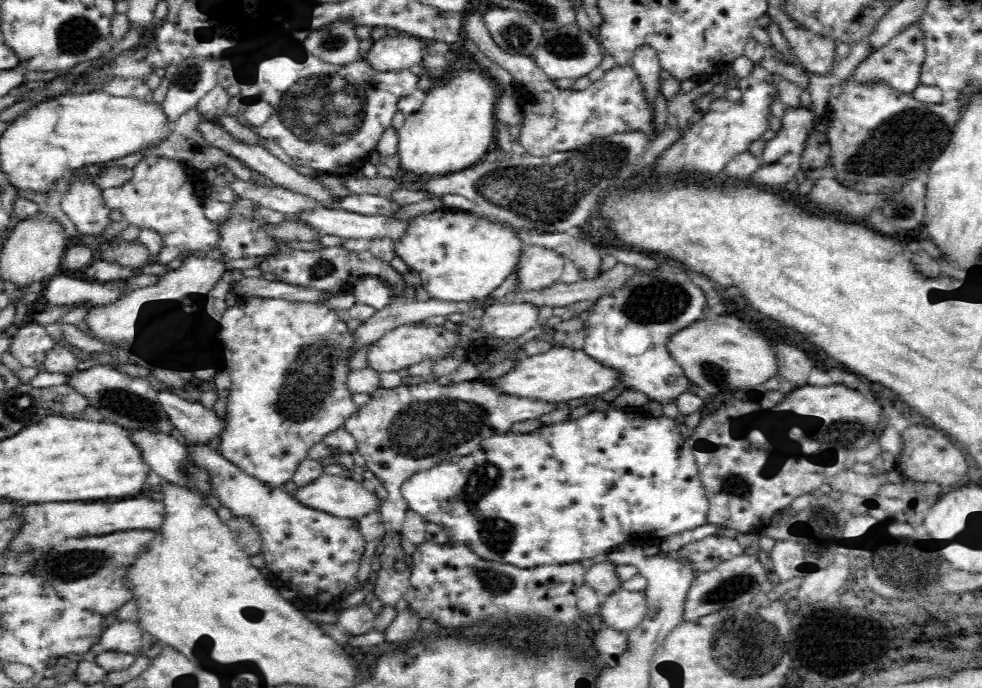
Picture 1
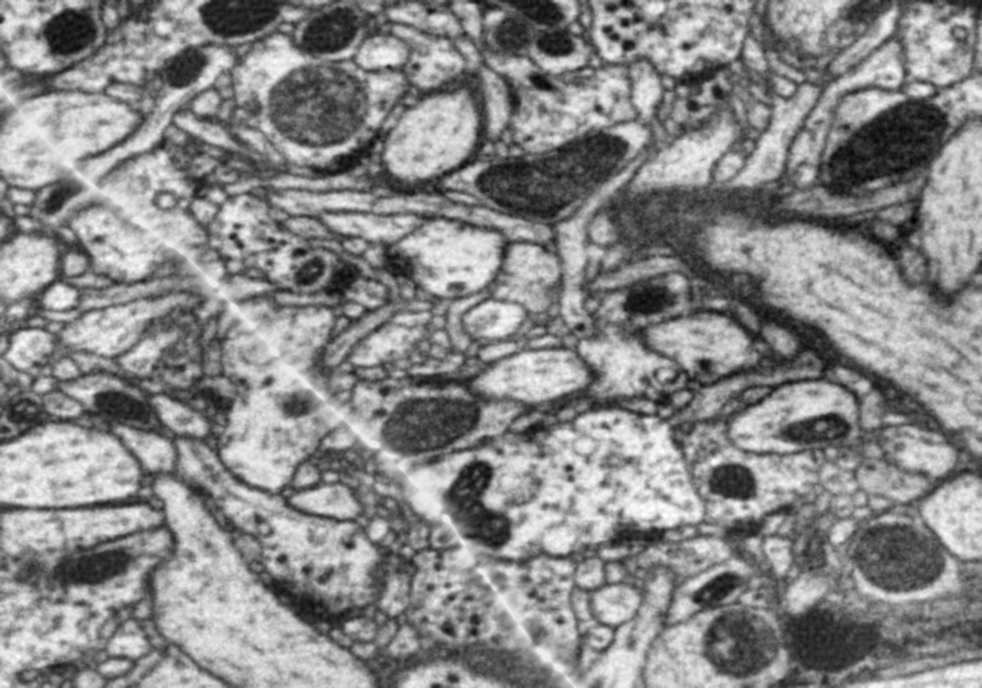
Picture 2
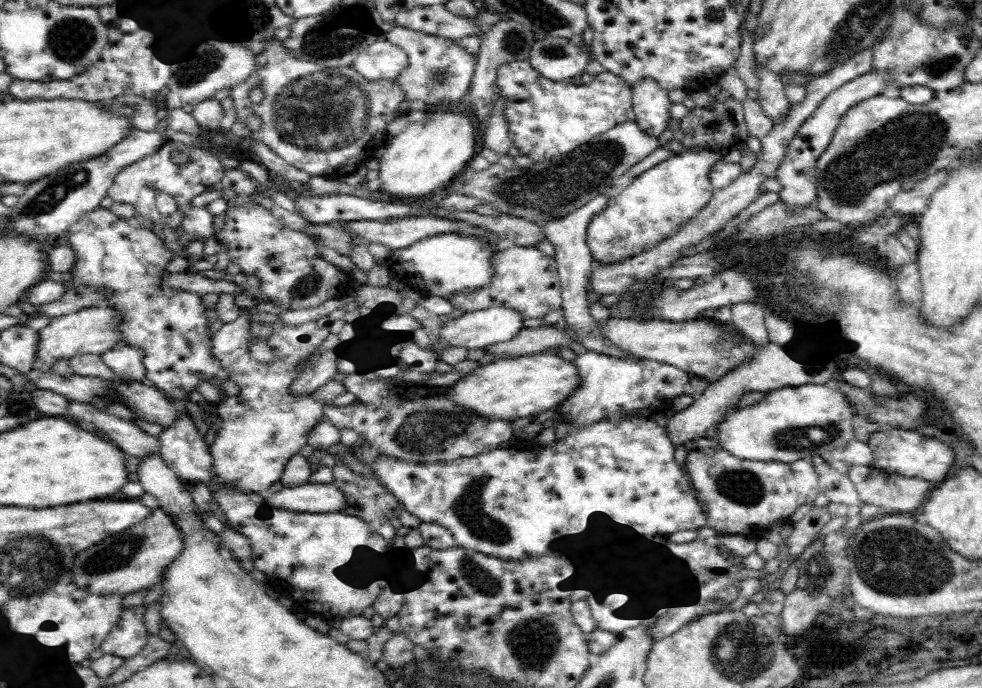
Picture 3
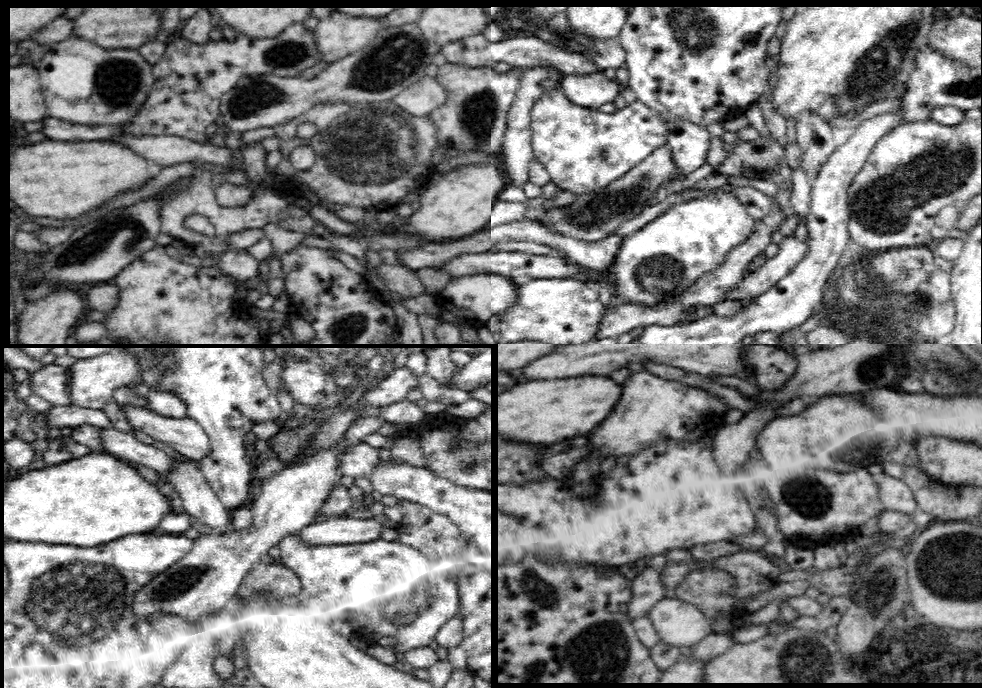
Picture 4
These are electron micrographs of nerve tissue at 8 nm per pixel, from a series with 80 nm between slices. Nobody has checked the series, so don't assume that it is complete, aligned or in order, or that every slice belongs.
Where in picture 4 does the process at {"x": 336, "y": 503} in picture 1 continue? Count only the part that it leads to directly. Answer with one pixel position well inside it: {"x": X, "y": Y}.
{"x": 340, "y": 531}

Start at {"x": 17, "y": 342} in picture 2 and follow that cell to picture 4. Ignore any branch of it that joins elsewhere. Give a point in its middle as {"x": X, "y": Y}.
{"x": 50, "y": 383}

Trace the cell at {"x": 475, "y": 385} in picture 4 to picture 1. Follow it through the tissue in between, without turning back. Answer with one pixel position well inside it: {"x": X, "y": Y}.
{"x": 505, "y": 321}

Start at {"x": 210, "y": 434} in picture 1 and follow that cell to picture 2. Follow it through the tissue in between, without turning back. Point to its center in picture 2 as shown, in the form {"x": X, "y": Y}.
{"x": 173, "y": 414}

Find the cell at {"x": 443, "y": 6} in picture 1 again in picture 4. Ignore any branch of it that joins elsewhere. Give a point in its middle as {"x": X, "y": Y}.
{"x": 443, "y": 20}

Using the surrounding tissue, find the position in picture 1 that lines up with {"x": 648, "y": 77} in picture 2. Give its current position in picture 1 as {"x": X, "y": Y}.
{"x": 652, "y": 82}

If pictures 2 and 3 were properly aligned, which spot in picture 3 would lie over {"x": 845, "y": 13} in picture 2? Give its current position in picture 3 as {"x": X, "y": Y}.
{"x": 849, "y": 18}

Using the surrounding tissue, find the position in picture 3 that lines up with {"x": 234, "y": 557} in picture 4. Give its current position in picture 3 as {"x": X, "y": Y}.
{"x": 183, "y": 525}

